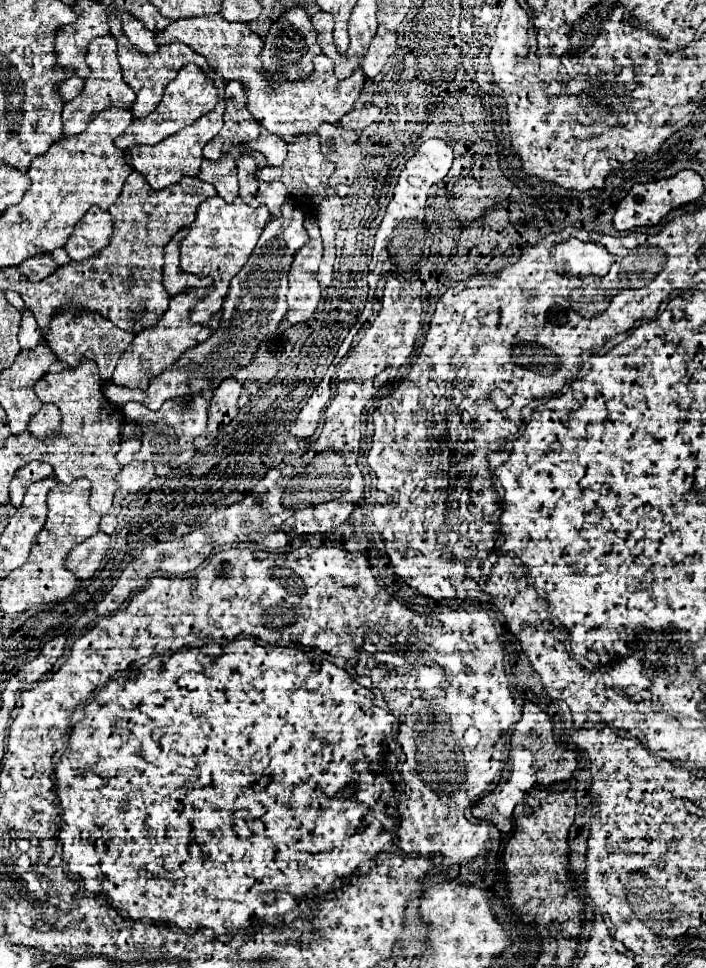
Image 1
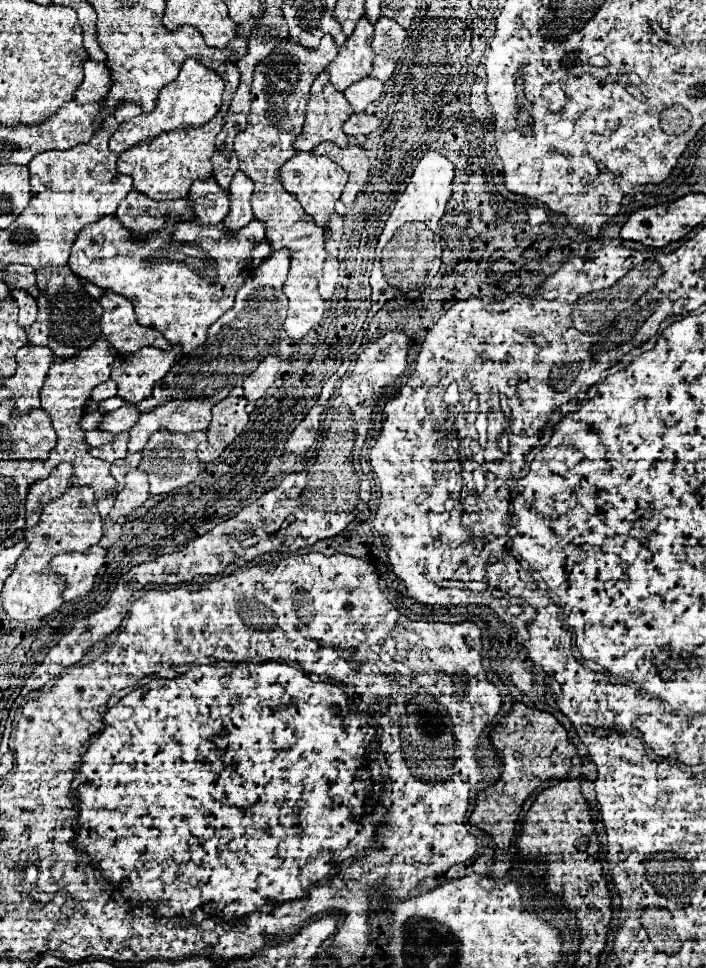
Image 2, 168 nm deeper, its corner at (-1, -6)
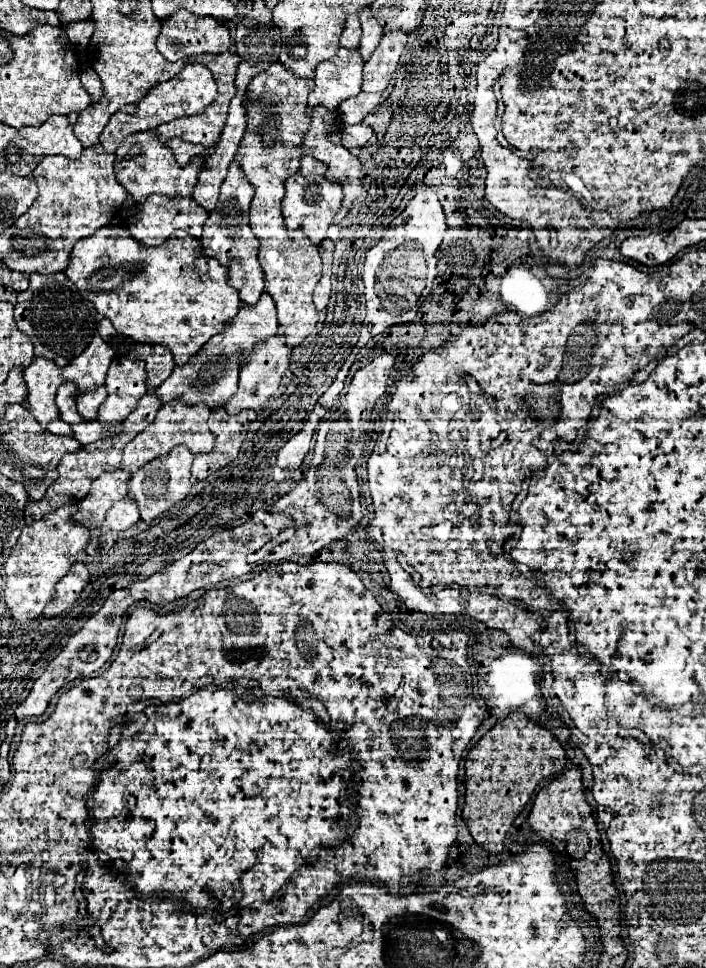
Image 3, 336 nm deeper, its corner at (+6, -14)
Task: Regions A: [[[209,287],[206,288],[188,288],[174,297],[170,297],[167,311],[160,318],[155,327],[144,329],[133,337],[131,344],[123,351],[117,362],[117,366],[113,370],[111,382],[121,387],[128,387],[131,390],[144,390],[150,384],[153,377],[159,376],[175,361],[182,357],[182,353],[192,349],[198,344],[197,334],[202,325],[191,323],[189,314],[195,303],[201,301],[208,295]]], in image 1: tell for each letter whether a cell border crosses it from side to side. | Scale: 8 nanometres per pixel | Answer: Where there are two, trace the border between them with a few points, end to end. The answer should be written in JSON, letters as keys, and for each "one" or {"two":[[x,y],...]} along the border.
{"A":"one"}

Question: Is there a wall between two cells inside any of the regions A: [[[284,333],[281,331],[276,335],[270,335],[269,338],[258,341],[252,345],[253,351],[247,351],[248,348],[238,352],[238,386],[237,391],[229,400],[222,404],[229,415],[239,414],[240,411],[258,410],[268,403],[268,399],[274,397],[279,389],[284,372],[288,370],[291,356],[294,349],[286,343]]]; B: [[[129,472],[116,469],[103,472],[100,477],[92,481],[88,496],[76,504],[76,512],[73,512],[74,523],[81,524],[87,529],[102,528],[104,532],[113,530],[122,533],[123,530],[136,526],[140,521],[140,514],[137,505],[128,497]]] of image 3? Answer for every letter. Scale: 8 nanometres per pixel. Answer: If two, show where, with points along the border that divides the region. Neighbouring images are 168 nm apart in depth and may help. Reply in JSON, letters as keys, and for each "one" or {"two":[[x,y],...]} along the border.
{"A":"one","B":{"two":[[127,496],[125,495],[117,500],[106,511],[102,527]]}}

